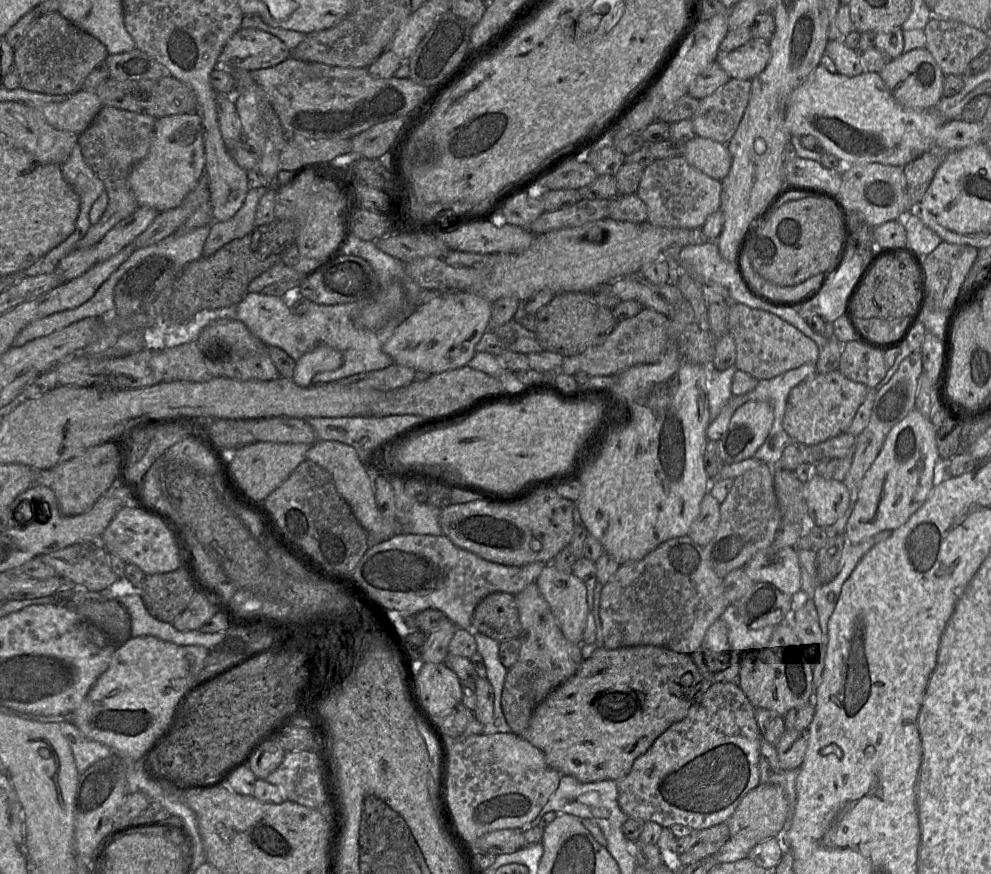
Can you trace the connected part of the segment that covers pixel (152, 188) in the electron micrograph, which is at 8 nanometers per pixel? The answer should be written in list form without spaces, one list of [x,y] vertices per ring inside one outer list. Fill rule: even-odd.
[[[196,113],[157,118],[147,155],[133,166],[129,187],[140,207],[157,211],[177,208],[206,173],[204,130]]]

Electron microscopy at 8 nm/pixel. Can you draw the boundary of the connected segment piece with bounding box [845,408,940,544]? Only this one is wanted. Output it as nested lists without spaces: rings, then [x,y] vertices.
[[[914,408],[892,427],[858,490],[845,534],[849,544],[858,544],[877,534],[887,534],[904,525],[928,499],[934,488],[934,469],[940,455],[936,428]]]

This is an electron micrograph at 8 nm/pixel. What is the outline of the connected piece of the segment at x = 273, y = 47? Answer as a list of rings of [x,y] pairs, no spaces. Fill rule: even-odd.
[[[241,27],[225,44],[218,66],[252,71],[276,66],[290,55],[291,49],[273,35],[260,29]]]

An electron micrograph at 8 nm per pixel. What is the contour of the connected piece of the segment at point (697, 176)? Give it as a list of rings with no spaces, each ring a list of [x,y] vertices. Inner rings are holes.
[[[680,155],[655,159],[644,170],[636,194],[646,204],[647,221],[657,227],[699,229],[720,209],[721,181],[691,166]]]

